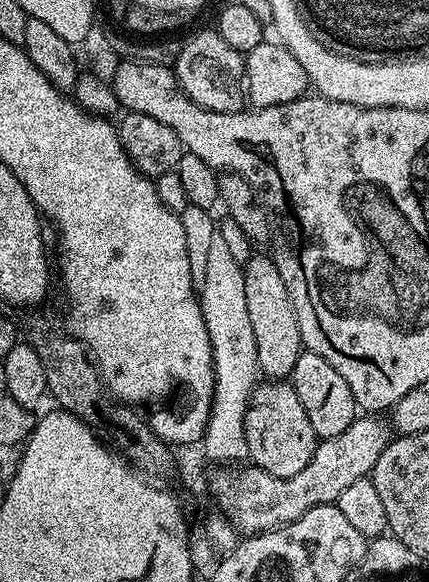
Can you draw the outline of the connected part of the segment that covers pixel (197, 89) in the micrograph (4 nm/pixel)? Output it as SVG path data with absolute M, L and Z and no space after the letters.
M215 28L197 31L182 45L173 69L179 87L186 92L189 100L193 100L201 108L222 114L242 111L245 106L245 98L241 93L244 55L225 44L225 40Z

